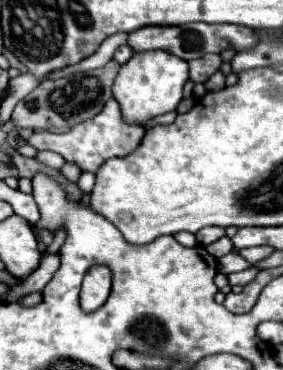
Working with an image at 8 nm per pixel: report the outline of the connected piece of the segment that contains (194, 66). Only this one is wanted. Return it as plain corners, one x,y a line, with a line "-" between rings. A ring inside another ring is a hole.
216,54
192,60
192,62
188,62
189,78
194,84
205,83
220,68
220,64
222,64
222,58

